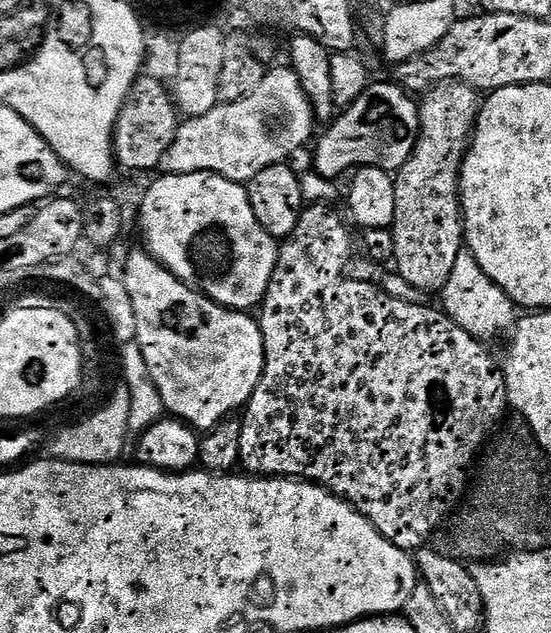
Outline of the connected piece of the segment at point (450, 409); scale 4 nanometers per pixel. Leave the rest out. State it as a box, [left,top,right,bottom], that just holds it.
[240,203,509,550]

